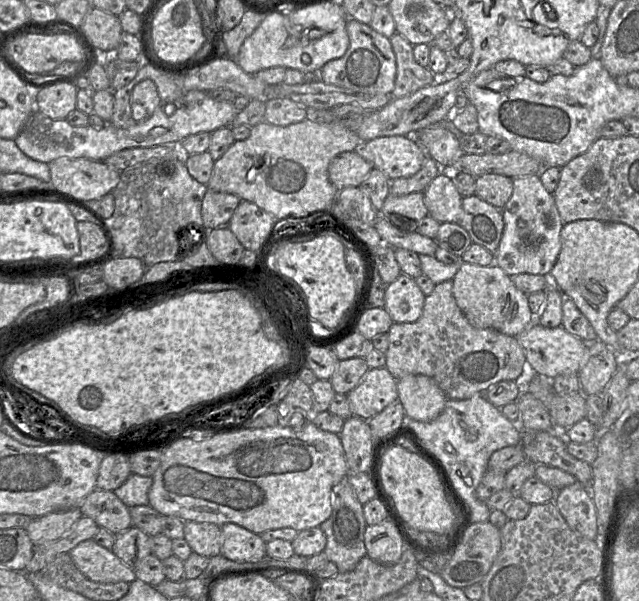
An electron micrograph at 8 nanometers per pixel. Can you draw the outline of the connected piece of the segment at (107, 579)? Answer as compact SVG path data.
M93 539L79 543L69 552L77 568L90 580L99 583L132 582L134 569Z

